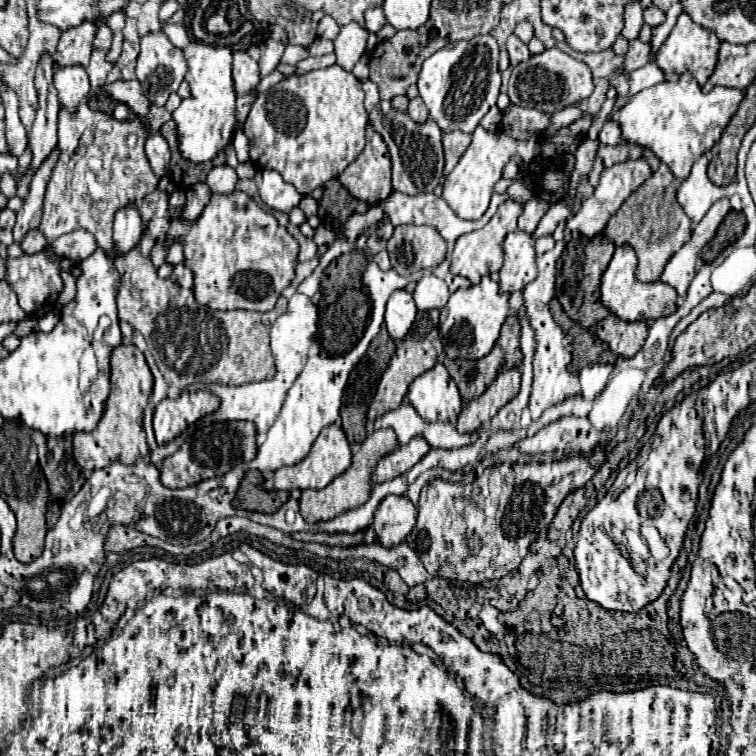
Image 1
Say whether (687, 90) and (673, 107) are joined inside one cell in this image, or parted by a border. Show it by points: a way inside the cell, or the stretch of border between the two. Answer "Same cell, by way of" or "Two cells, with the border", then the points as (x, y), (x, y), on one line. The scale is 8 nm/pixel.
Same cell, by way of (681, 98)

